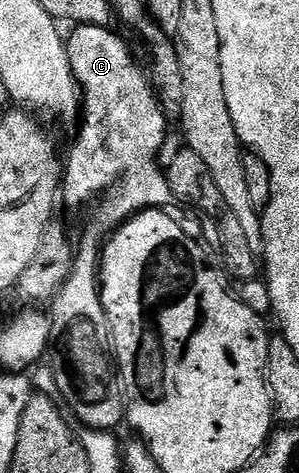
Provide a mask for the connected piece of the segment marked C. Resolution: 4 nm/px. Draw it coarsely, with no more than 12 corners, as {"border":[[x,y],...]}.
{"border":[[121,34],[64,42],[80,124],[64,203],[106,195],[52,300],[62,399],[124,419],[100,294],[106,227],[175,202],[168,116]]}

